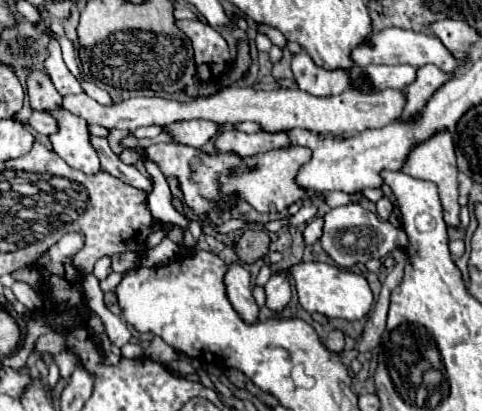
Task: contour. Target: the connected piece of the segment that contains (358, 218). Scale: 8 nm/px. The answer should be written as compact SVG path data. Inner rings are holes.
M349 203L343 207L335 207L325 215L325 227L323 227L323 237L321 237L325 253L343 269L353 267L355 263L365 263L367 259L381 259L389 251L397 247L407 245L407 237L401 229L395 229L389 221L381 221L375 213L363 209L357 203ZM347 233L353 233L351 237L345 237Z

